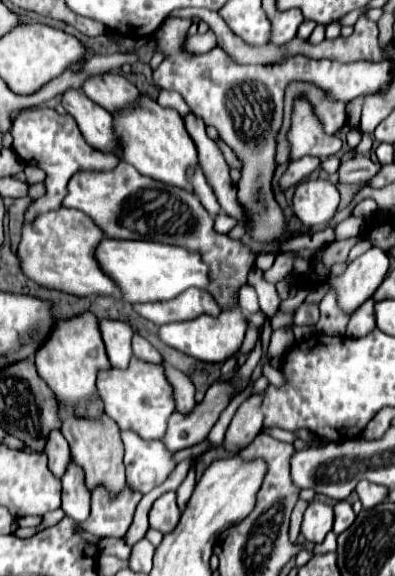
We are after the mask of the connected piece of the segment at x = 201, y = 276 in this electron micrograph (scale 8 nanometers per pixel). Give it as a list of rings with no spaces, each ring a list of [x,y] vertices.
[[[103,239],[97,249],[99,251],[95,251],[95,255],[99,259],[101,269],[123,289],[125,299],[133,305],[151,301],[169,301],[191,287],[211,293],[209,267],[203,263],[197,251],[155,241],[121,241],[121,239]]]

